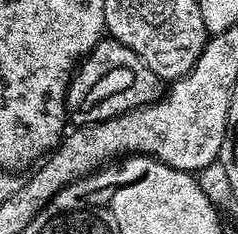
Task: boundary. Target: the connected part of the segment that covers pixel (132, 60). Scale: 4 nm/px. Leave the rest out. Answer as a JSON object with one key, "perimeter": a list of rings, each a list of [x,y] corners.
{"perimeter":[[[102,37],[80,60],[65,94],[65,110],[70,124],[102,123],[116,115],[155,103],[163,94],[163,80],[127,45],[112,37]]]}

